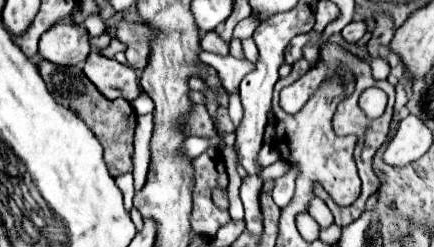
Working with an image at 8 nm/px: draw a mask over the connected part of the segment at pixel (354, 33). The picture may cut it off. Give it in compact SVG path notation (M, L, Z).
M351 22L351 24L347 24L345 28L343 28L343 38L345 38L345 42L351 42L351 44L355 44L357 40L361 40L363 38L363 34L367 32L367 26L365 26L365 22Z

